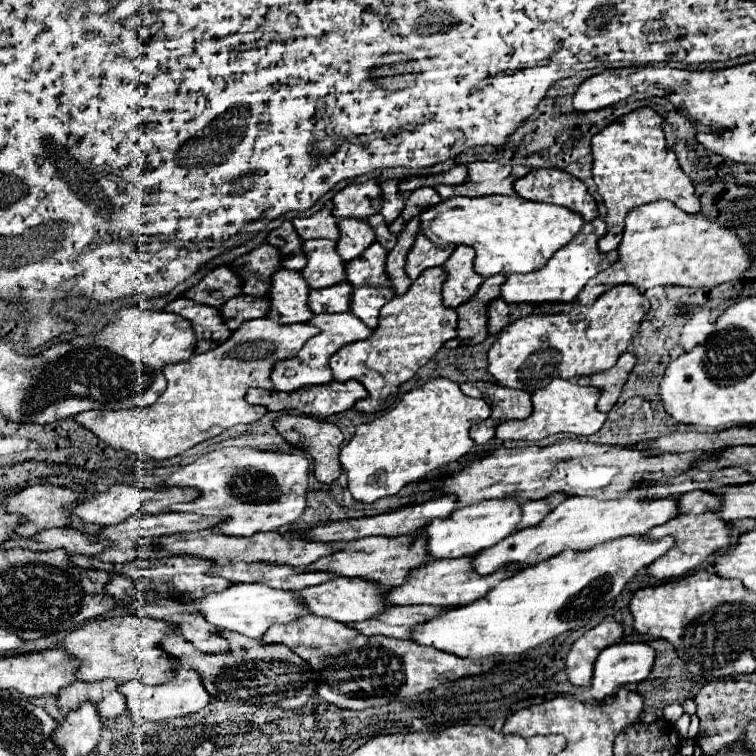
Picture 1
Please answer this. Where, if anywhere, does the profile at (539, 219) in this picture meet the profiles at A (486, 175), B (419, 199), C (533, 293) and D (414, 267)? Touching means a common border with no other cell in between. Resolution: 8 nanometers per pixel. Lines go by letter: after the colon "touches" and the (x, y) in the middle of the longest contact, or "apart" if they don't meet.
A: touches (479, 196)
B: touches (430, 207)
C: touches (550, 257)
D: touches (435, 242)

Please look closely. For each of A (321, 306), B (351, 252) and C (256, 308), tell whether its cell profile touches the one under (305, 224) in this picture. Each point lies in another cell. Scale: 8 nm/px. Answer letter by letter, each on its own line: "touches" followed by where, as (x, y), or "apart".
A: apart
B: touches (339, 230)
C: apart

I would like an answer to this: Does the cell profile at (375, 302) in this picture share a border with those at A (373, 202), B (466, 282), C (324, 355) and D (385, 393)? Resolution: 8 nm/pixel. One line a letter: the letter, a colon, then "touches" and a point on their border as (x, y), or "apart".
A: apart
B: apart
C: touches (361, 320)
D: touches (380, 311)

